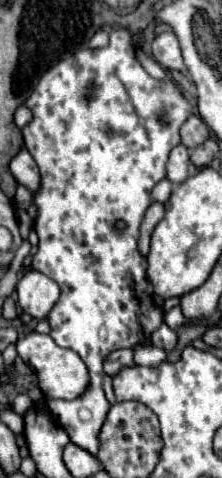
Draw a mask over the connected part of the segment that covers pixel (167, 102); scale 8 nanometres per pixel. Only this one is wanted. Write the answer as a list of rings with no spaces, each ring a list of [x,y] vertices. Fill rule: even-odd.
[[[116,26],[106,49],[92,50],[85,46],[77,50],[73,58],[59,62],[41,76],[25,104],[33,112],[33,120],[21,128],[25,148],[35,158],[41,174],[39,190],[31,192],[33,204],[37,206],[33,228],[39,236],[39,250],[31,266],[55,280],[61,290],[57,304],[47,316],[51,326],[49,336],[55,344],[75,350],[89,368],[89,386],[79,398],[51,398],[47,406],[57,424],[69,434],[69,440],[93,456],[99,450],[99,428],[109,408],[101,386],[103,360],[117,348],[135,348],[137,344],[151,346],[151,332],[163,322],[161,304],[147,292],[147,262],[137,248],[139,226],[151,204],[151,188],[165,178],[167,156],[171,148],[179,144],[179,128],[193,114],[193,106],[183,98],[171,78],[151,78],[152,83],[149,78],[151,76],[137,62],[132,35],[127,28]],[[119,220],[125,222],[123,230],[115,228]]]

